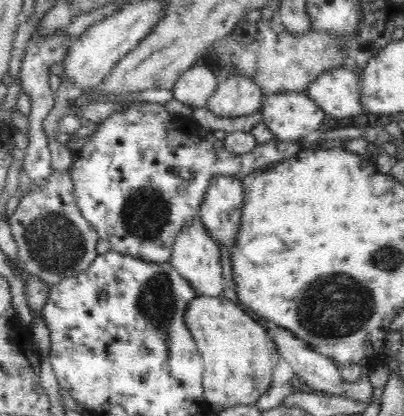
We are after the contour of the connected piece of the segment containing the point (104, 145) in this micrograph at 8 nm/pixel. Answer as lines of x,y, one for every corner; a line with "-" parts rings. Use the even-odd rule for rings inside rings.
136,101
126,104
126,108
122,111
116,111
116,113
110,113
108,119
100,121
96,132
92,136
88,136
88,140
85,145
80,148
73,155
72,165
70,165
70,176
72,176
72,182
74,182
74,198
76,198
76,204
82,212
82,216
94,227
94,230
98,232
99,239
104,239
108,241
111,245
111,249
117,251
118,253
130,255
141,260
146,260
147,262
166,262
171,259
173,253
174,242
176,236
180,233
180,230
184,227
188,227
195,217
199,213
199,209
206,193
207,187
209,186
210,180
215,175
231,175
236,176
238,179
242,179
247,175
254,173
263,166
268,166
271,163
279,162
285,159
290,159
294,157
300,150
305,149
300,145
298,141
285,141
283,144
275,141
268,141
267,143
258,143
252,151
244,154
233,154
232,152
226,150
224,147
223,140
216,139
216,136
210,135
210,133
204,133
202,131
202,137
196,137
196,145
176,145
178,139
168,139
168,127
166,127
166,119
172,121
170,113
166,111
163,105
159,103
150,103
147,101

